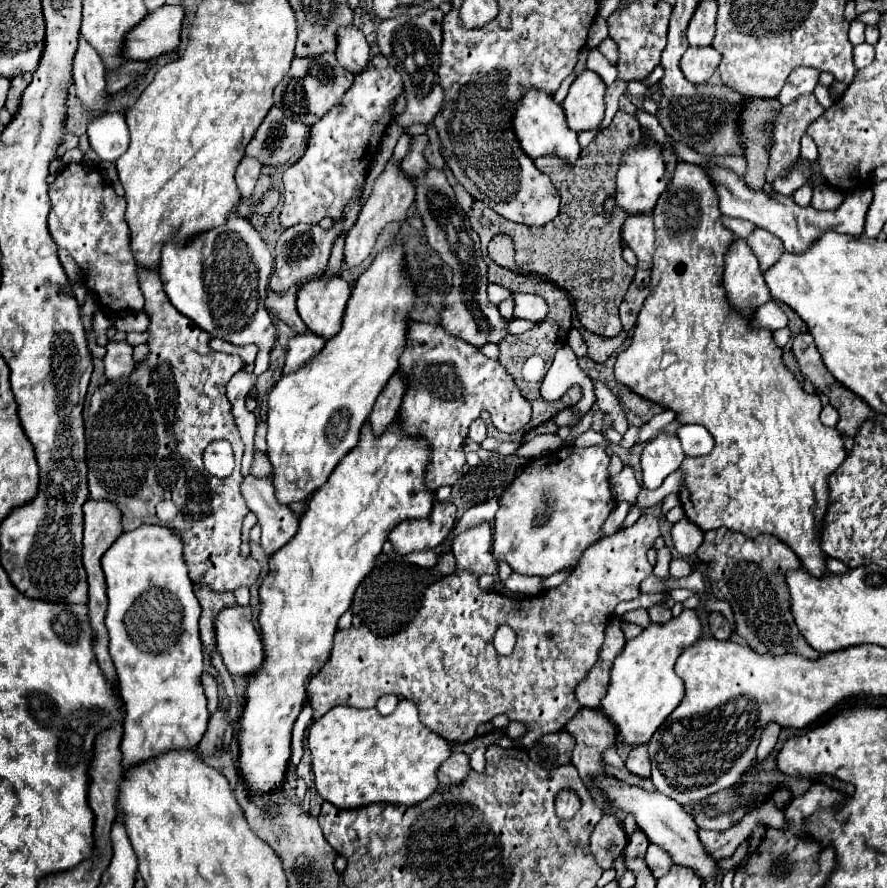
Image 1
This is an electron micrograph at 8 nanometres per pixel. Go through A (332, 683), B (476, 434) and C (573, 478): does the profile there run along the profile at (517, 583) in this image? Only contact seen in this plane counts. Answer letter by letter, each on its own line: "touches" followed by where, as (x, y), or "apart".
A: touches (531, 595)
B: apart
C: touches (528, 575)

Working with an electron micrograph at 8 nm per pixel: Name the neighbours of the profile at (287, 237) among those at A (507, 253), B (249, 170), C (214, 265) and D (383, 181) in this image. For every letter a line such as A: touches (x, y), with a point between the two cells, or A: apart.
A: apart
B: apart
C: touches (272, 271)
D: touches (356, 219)

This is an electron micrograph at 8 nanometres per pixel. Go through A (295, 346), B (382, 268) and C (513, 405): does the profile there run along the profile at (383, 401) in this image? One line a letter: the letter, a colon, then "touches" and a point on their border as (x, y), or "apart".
A: apart
B: touches (378, 395)
C: touches (404, 392)

